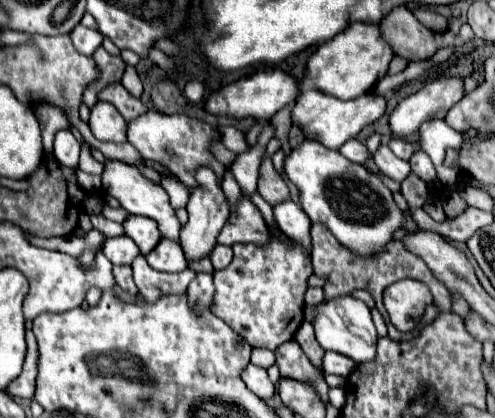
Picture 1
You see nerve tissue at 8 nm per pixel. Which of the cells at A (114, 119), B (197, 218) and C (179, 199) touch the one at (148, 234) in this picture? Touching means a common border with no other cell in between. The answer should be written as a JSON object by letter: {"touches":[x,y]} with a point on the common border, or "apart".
{"A":"apart","B":"apart","C":"apart"}

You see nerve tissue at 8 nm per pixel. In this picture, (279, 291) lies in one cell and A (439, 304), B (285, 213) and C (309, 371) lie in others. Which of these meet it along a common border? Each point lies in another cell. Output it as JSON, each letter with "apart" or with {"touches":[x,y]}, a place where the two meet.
{"A":{"touches":[311,264]},"B":{"touches":[302,249]},"C":{"touches":[283,342]}}

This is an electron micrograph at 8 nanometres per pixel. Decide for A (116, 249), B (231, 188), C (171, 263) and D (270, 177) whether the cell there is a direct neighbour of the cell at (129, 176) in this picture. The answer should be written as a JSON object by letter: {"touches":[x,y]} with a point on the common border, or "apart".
{"A":"apart","B":"apart","C":{"touches":[170,239]},"D":"apart"}

